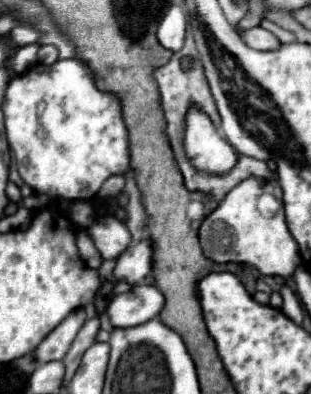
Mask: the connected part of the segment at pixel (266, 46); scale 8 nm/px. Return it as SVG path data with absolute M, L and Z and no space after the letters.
M259 26L253 30L241 32L241 38L253 50L277 50L281 46L281 42L275 34L271 34L269 30L263 30Z

